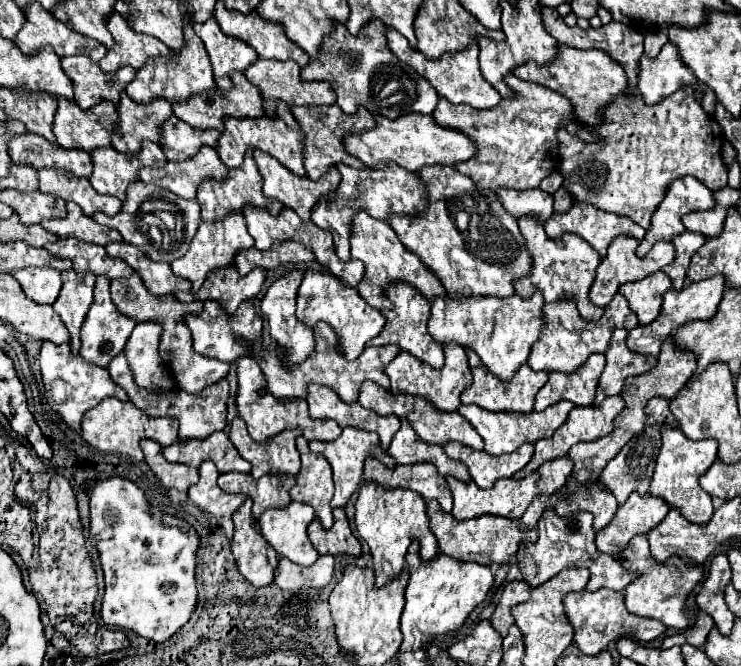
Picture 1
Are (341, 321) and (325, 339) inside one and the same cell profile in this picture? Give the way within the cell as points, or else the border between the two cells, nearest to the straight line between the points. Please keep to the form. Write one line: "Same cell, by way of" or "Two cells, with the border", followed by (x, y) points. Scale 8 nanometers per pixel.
Two cells, with the border (313, 328), (319, 322), (329, 323), (335, 329), (335, 334), (338, 336), (339, 350), (346, 359), (357, 359), (362, 354), (362, 351), (368, 347)

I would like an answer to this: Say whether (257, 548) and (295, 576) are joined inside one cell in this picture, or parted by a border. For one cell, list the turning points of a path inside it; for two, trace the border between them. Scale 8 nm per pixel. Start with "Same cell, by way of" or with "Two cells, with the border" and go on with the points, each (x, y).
Two cells, with the border (274, 582), (274, 573), (276, 572), (276, 567), (279, 563), (279, 556)

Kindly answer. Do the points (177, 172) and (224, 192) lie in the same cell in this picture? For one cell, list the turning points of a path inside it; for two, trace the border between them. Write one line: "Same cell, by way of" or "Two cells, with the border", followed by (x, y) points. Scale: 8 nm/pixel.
Two cells, with the border (196, 200), (198, 187), (201, 186), (201, 184), (205, 182), (206, 179), (215, 179), (217, 182), (225, 181), (226, 177), (229, 175), (229, 168)

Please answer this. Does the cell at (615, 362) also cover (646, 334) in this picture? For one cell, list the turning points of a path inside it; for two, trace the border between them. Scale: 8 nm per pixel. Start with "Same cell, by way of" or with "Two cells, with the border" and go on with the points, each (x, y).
Two cells, with the border (629, 330), (627, 336), (627, 346), (632, 351), (636, 351), (636, 353), (643, 353), (646, 355), (657, 356)

